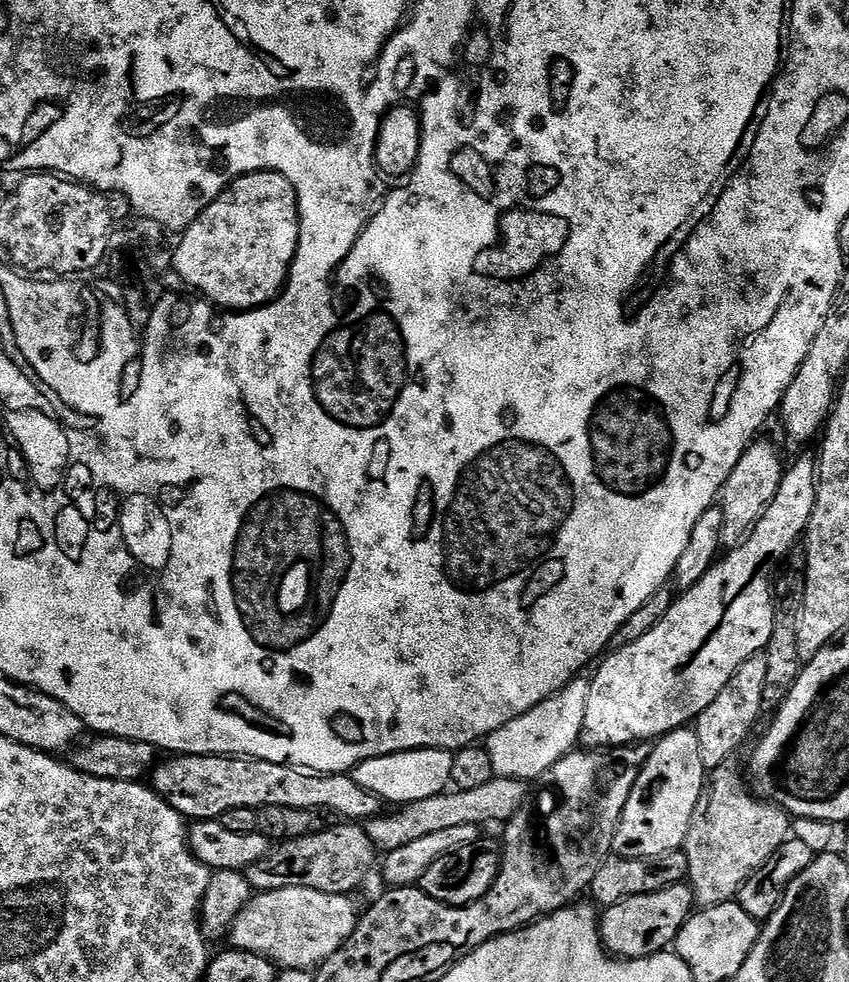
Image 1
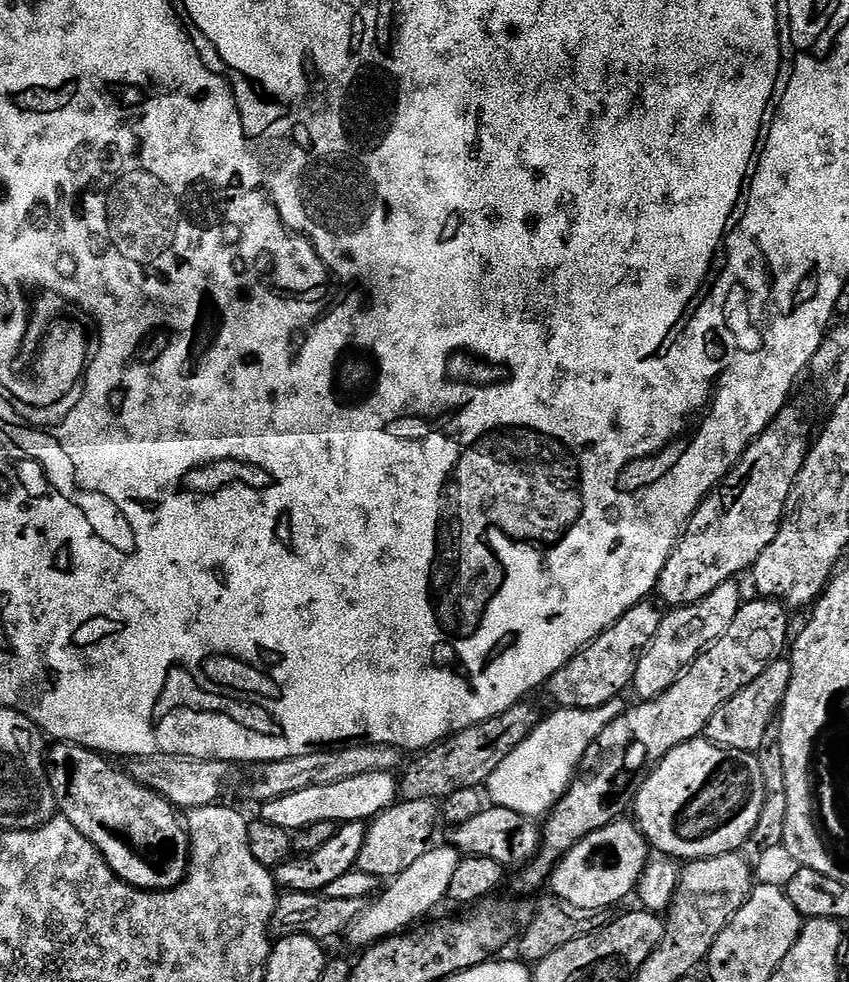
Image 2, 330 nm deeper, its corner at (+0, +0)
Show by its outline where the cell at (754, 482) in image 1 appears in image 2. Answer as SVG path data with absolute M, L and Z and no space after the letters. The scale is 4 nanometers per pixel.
M727 582L706 594L700 601L687 604L684 608L674 608L664 612L662 622L658 626L658 634L650 641L650 646L642 654L642 662L638 662L638 670L632 679L632 688L640 700L653 700L658 694L670 690L680 675L691 666L694 658L702 654L726 630L730 630L730 622L734 622L734 614L738 614L742 597L736 582Z

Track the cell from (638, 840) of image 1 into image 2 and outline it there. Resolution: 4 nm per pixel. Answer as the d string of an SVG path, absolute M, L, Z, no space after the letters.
M621 818L612 824L594 830L582 842L578 842L559 864L552 869L550 877L551 895L557 896L572 908L581 908L583 912L599 912L609 910L615 904L620 904L628 895L637 891L640 875L650 863L650 845L648 839L641 834L639 827L631 819Z

